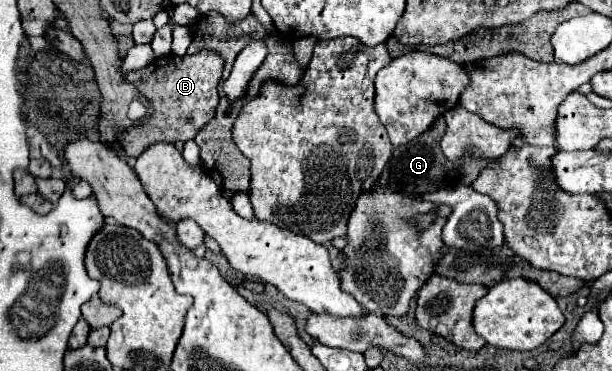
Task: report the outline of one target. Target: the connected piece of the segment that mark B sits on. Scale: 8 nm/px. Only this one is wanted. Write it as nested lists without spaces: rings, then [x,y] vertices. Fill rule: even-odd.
[[[199,51],[195,55],[175,55],[169,53],[165,57],[159,57],[151,61],[147,67],[131,71],[127,75],[127,81],[131,81],[153,105],[155,113],[147,123],[141,123],[135,127],[135,131],[129,131],[123,137],[123,151],[129,157],[139,157],[147,147],[159,141],[175,143],[175,141],[189,141],[193,139],[213,117],[219,103],[217,85],[221,81],[223,73],[223,57],[219,57],[215,51]]]

